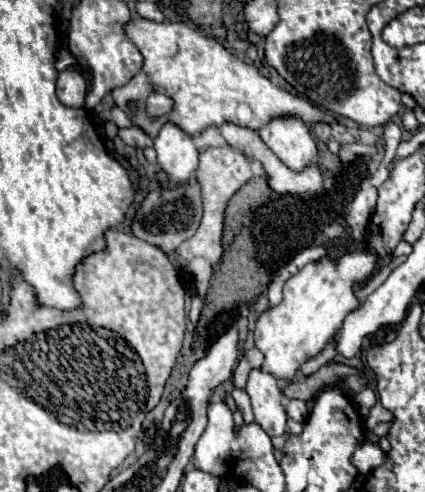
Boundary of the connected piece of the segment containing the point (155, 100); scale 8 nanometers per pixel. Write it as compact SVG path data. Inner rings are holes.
M151 94L149 100L147 100L147 106L149 106L149 116L161 116L161 114L165 114L165 112L171 110L173 102L167 96Z

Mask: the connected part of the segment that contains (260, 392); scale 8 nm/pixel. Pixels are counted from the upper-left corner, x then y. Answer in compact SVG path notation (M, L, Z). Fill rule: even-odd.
M253 368L249 372L249 380L245 386L249 398L255 422L269 434L279 436L287 430L287 414L283 408L283 394L279 390L279 382L275 376L269 376L269 372L263 372L259 368Z

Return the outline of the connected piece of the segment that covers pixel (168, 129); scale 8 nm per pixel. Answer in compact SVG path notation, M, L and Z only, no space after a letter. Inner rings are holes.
M165 122L155 138L157 162L175 182L187 182L199 164L199 152L189 134L173 122Z

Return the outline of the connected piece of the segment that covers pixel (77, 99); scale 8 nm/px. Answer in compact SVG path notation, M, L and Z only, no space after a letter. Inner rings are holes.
M65 70L57 78L57 98L69 108L81 108L87 94L87 82L79 72Z

